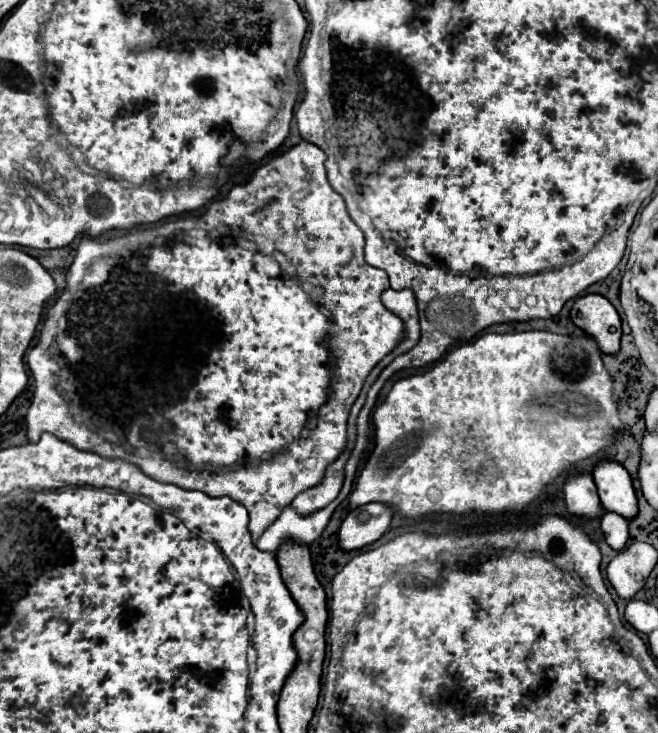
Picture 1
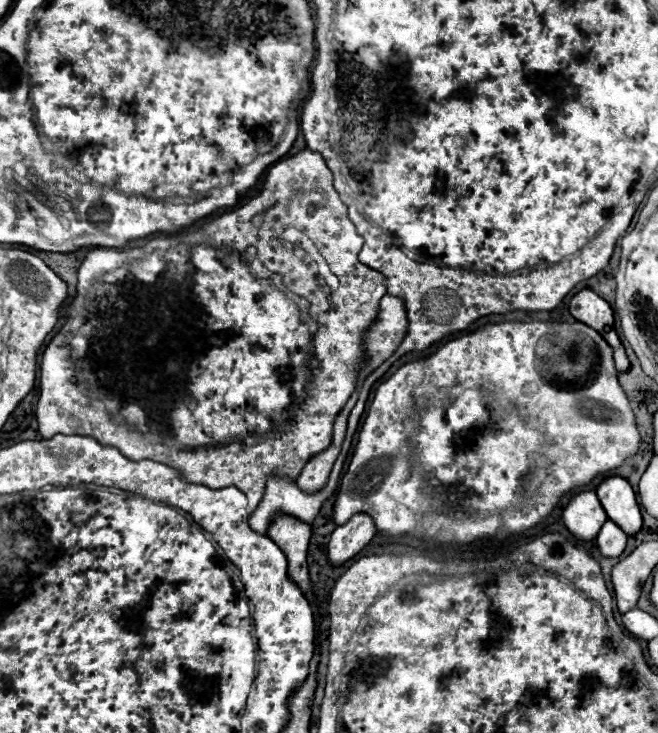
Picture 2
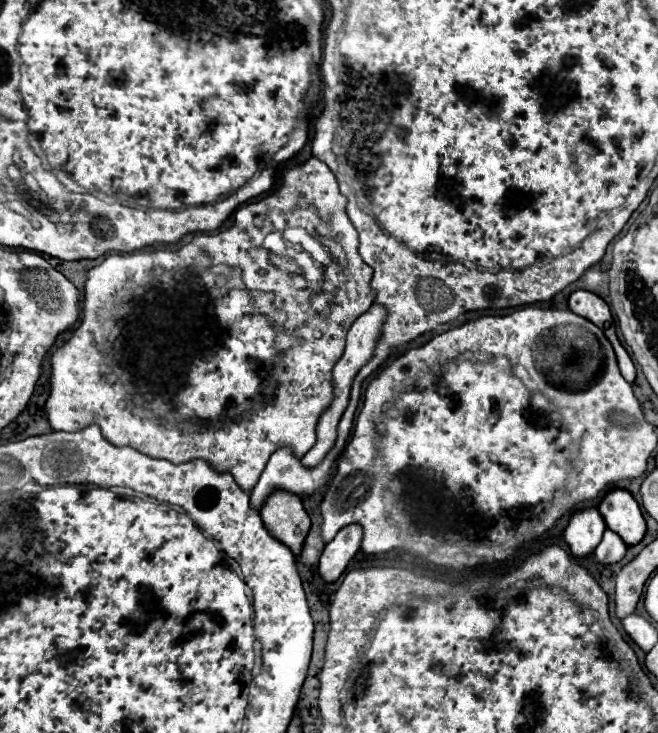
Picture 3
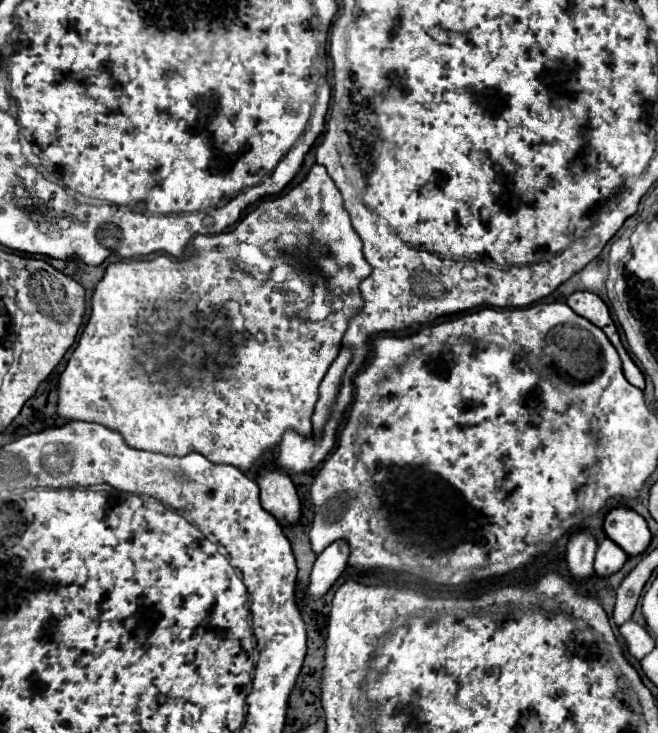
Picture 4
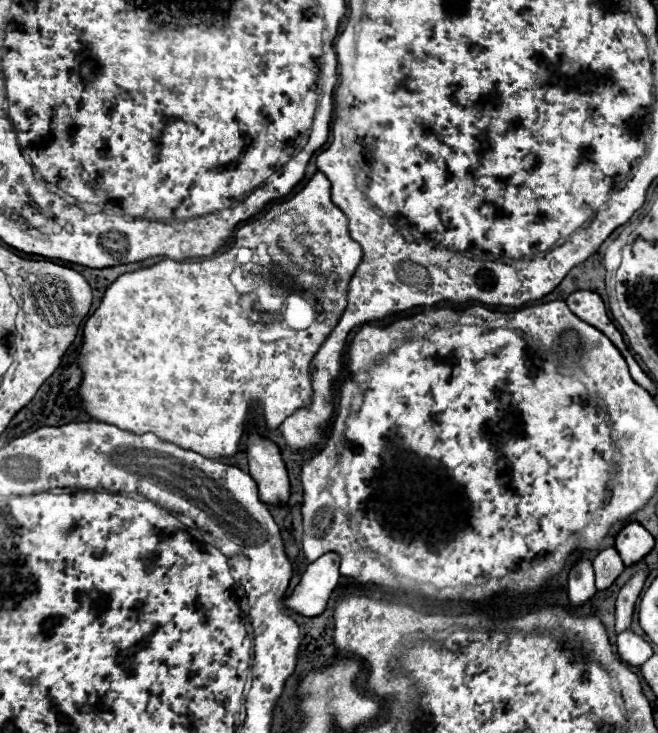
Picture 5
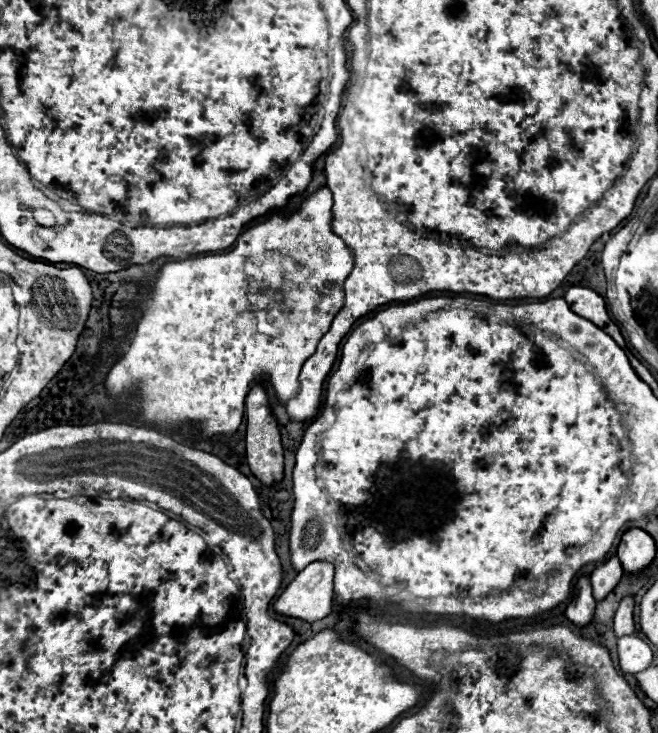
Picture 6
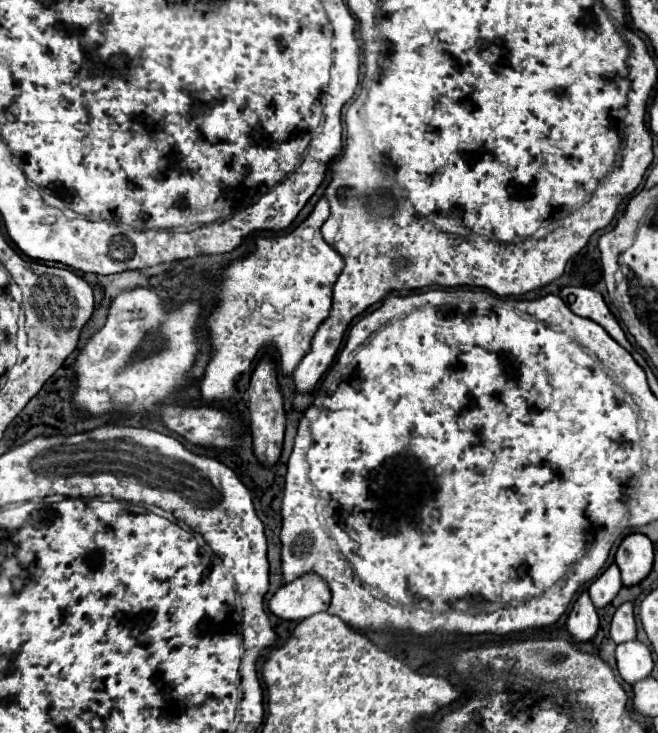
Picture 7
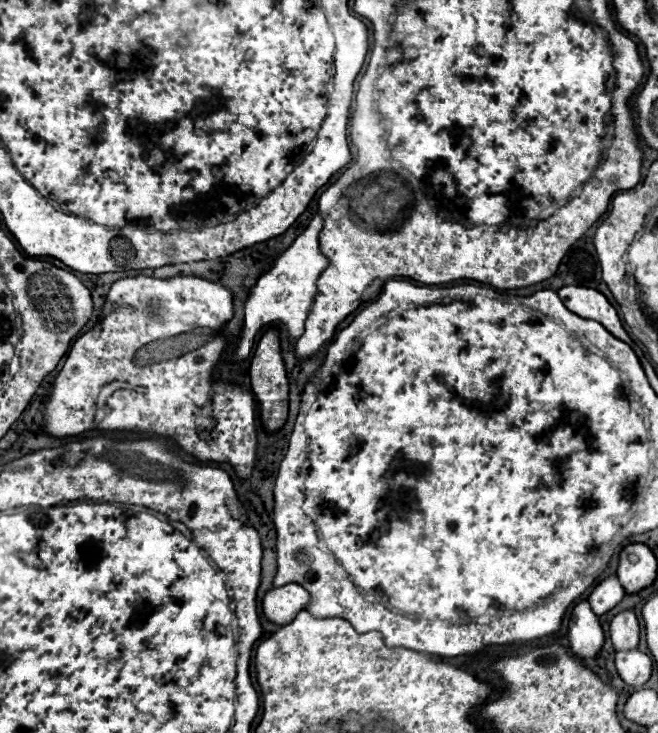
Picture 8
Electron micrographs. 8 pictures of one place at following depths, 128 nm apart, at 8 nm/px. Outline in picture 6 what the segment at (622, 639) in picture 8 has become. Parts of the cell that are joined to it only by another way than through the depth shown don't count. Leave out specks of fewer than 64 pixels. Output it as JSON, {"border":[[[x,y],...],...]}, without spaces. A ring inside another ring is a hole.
{"border":[[[634,596],[622,598],[614,616],[614,632],[618,638],[634,632]]]}

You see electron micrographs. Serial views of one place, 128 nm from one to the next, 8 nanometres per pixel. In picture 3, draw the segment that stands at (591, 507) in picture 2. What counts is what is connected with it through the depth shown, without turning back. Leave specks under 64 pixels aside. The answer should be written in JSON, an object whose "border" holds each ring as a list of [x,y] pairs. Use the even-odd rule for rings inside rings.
{"border":[[[580,508],[572,514],[564,530],[564,540],[568,542],[574,556],[584,558],[598,546],[604,530],[606,524],[598,508]]]}

